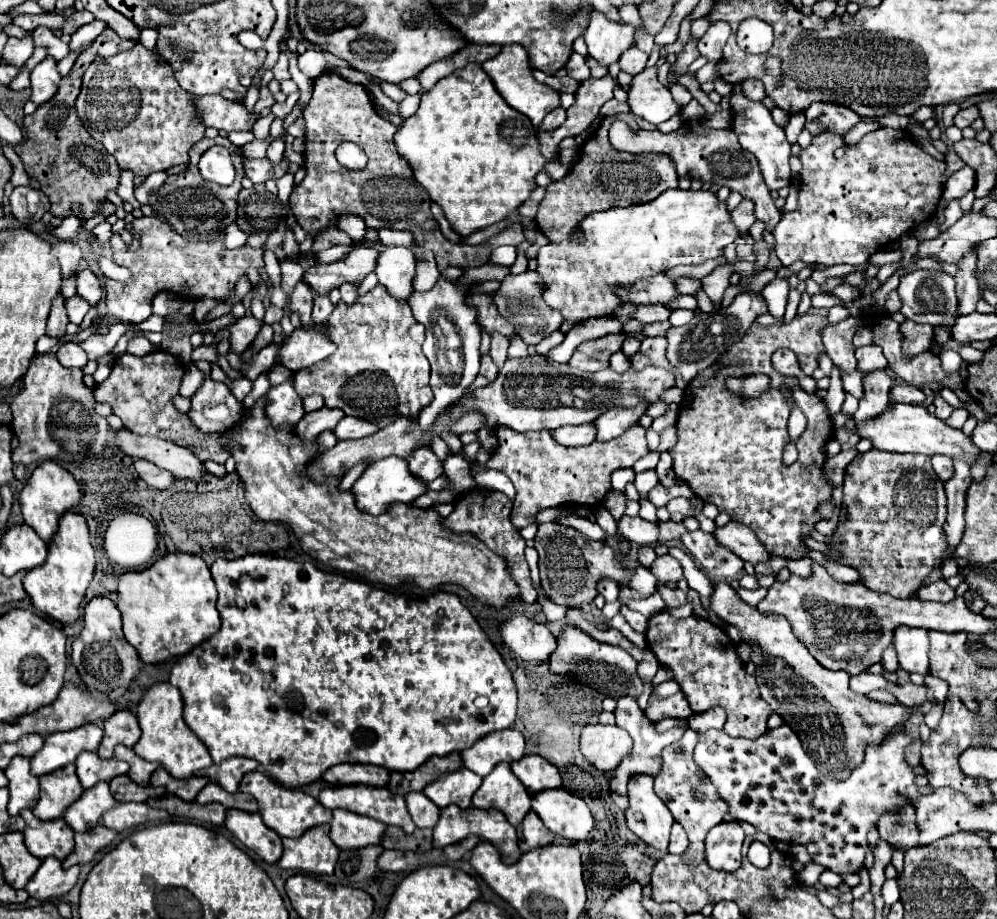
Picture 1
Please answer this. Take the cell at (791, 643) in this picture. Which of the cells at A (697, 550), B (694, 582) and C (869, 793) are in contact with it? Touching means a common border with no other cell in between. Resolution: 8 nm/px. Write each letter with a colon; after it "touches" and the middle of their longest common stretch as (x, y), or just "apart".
A: touches (721, 580)
B: touches (709, 606)
C: touches (814, 761)

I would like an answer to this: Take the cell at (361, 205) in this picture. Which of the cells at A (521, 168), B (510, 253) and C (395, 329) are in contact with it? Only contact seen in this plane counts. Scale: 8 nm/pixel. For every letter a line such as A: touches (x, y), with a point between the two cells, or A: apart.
A: touches (410, 166)
B: touches (499, 246)
C: apart

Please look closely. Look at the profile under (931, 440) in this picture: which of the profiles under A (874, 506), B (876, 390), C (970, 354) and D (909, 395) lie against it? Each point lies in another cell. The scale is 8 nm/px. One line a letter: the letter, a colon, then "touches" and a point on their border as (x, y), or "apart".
A: touches (901, 452)
B: touches (872, 418)
C: apart
D: touches (903, 402)

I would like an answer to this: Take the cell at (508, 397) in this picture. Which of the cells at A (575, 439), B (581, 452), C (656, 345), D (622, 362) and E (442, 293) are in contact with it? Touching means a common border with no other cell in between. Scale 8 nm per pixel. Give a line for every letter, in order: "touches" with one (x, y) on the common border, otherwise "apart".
A: touches (572, 424)
B: touches (521, 431)
C: touches (642, 369)
D: touches (617, 372)
E: touches (433, 422)

